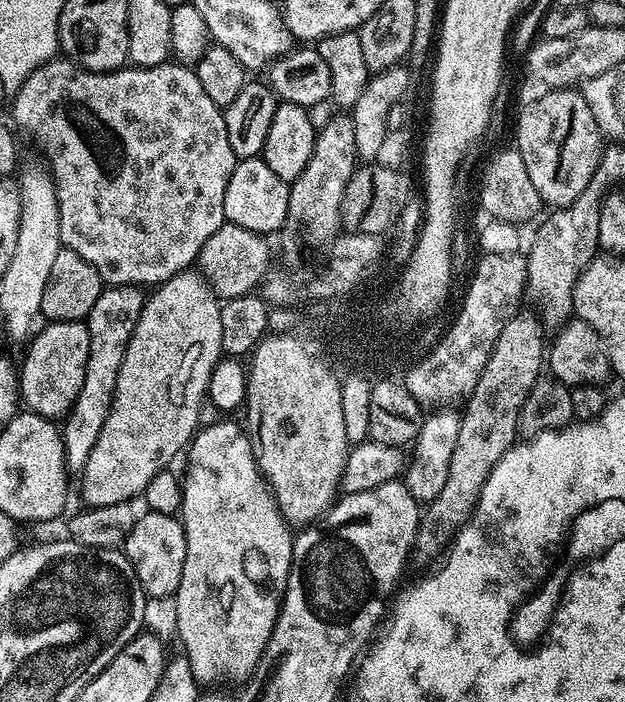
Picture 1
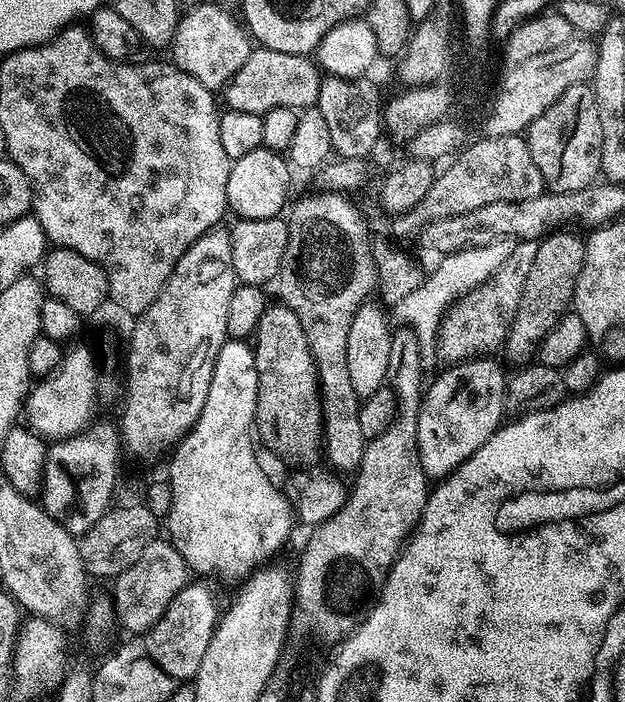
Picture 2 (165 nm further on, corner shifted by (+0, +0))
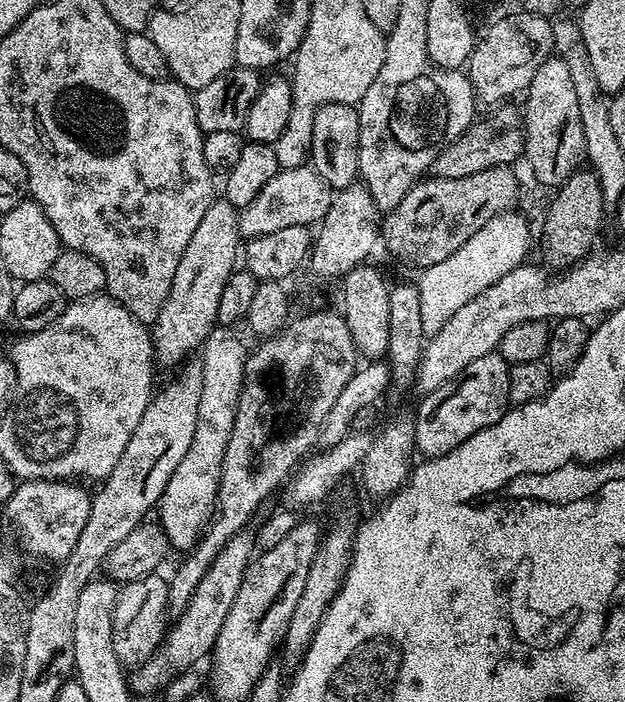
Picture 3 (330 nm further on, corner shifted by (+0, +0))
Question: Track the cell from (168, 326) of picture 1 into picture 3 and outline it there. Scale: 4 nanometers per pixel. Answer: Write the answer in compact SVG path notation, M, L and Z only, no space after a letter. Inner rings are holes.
M227 198L213 199L206 214L202 214L202 222L198 222L198 230L194 230L190 238L190 246L186 246L182 254L182 262L178 262L178 270L174 270L170 294L150 328L154 356L159 363L161 360L172 369L184 364L193 355L191 352L195 348L197 351L212 329L217 327L222 286L226 286L230 274L237 267L240 243L240 212Z

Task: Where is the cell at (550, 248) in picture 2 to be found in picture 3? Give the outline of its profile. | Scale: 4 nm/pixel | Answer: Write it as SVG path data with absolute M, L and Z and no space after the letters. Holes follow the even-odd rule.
M577 170L569 180L555 189L556 197L547 205L546 224L542 235L544 242L543 263L552 270L567 270L573 264L585 259L600 232L606 205L603 200L602 186L592 170Z

